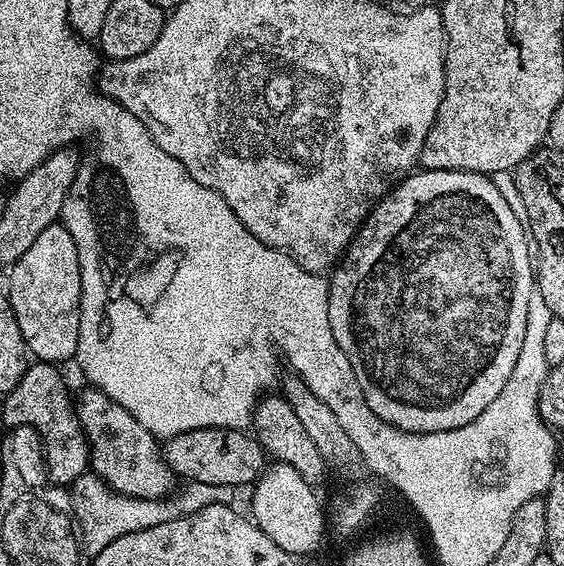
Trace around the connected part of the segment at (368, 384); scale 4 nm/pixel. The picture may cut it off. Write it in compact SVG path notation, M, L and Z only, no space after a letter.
M422 169L421 174L417 173L410 173L378 202L338 261L332 271L333 278L328 279L329 319L339 348L343 348L345 356L351 360L351 368L359 380L361 397L367 400L367 408L371 408L381 422L394 426L396 430L405 430L409 434L430 434L471 424L471 420L478 418L483 408L487 408L487 404L491 404L491 400L503 392L503 384L511 380L515 360L519 360L519 348L523 348L523 332L527 332L527 300L531 300L531 292L535 289L535 262L531 257L531 242L526 227L518 211L515 206L513 211L512 204L493 183L496 181L492 177L462 170Z

